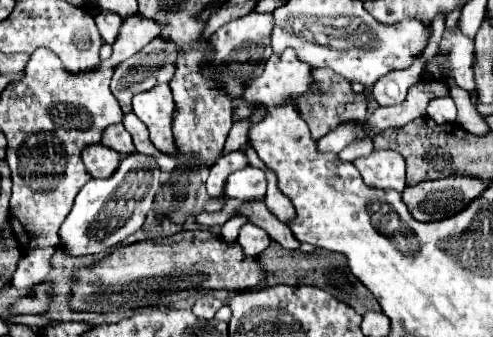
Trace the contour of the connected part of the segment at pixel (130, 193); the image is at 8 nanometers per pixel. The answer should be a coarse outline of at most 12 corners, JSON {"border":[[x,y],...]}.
{"border":[[132,153],[90,179],[60,227],[68,257],[136,233],[160,189],[154,159]]}

